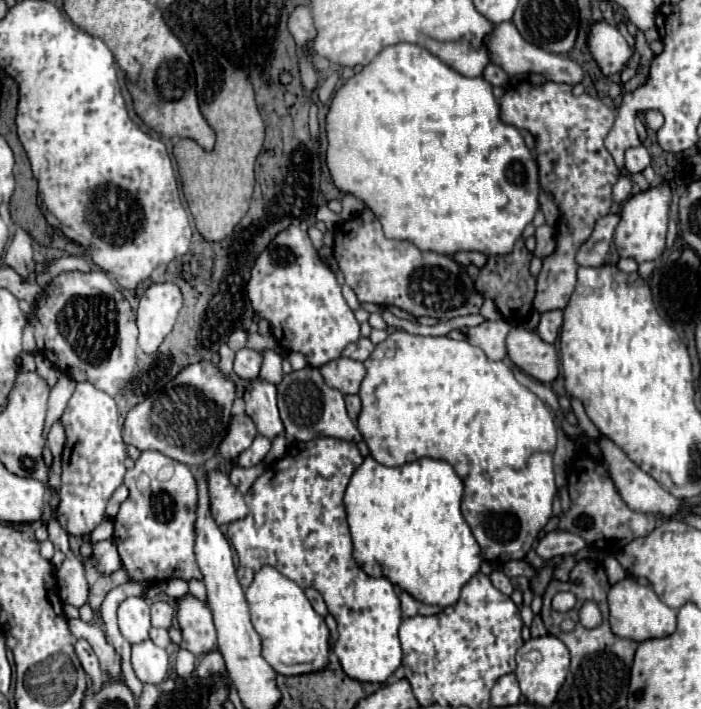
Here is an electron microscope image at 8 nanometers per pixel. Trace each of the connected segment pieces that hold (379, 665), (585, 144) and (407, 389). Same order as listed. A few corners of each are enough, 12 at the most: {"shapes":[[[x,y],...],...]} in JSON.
{"shapes":[[[353,441],[295,443],[229,525],[237,577],[317,589],[357,681],[401,665],[401,605],[353,559]],[[521,81],[503,123],[537,141],[561,211],[533,307],[565,309],[577,247],[621,175],[603,145],[615,111],[569,85]],[[389,333],[357,429],[447,461],[483,561],[553,513],[553,411],[503,361]]]}

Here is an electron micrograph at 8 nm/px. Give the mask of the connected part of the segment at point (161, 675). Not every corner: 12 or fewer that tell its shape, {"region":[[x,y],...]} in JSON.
{"region":[[151,639],[131,645],[143,683],[159,685],[169,669],[165,649]]}

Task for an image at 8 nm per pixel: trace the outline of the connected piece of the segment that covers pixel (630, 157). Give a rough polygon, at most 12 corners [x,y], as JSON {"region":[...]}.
{"region":[[643,145],[625,151],[625,167],[641,173],[649,165]]}

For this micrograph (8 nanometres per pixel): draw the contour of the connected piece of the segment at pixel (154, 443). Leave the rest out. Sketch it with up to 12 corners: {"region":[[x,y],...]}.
{"region":[[185,367],[127,413],[123,441],[205,465],[231,421],[235,383]]}

